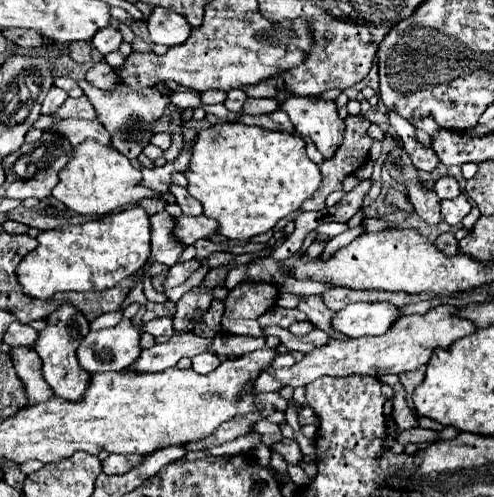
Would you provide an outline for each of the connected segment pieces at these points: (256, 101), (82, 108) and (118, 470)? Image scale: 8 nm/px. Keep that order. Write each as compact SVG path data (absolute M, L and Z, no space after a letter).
M246 98L244 110L246 114L272 114L278 108L274 98Z
M86 96L68 98L58 108L58 112L52 112L50 116L52 118L60 118L60 120L64 120L64 118L88 118L88 120L92 120L94 118L94 108L92 108L92 104L90 104L90 100Z
M110 454L102 462L102 472L104 474L124 474L130 468L134 468L138 462L142 462L142 456L124 456L124 454Z

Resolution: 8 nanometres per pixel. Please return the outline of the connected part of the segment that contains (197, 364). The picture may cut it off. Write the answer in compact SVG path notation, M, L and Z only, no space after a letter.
M198 354L192 358L192 368L198 374L208 374L214 368L218 368L218 364L220 364L220 358L216 354Z

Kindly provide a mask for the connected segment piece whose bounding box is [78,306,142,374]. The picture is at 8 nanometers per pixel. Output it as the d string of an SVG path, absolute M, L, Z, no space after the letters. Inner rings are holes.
M132 306L124 310L120 324L104 330L90 332L78 348L80 366L94 374L102 370L120 372L132 366L142 348L140 348L140 330L132 326Z

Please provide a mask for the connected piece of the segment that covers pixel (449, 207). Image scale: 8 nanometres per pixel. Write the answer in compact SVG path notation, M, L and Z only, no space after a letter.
M462 194L454 200L442 200L440 206L442 206L442 218L452 226L460 224L462 218L470 212L470 202Z

